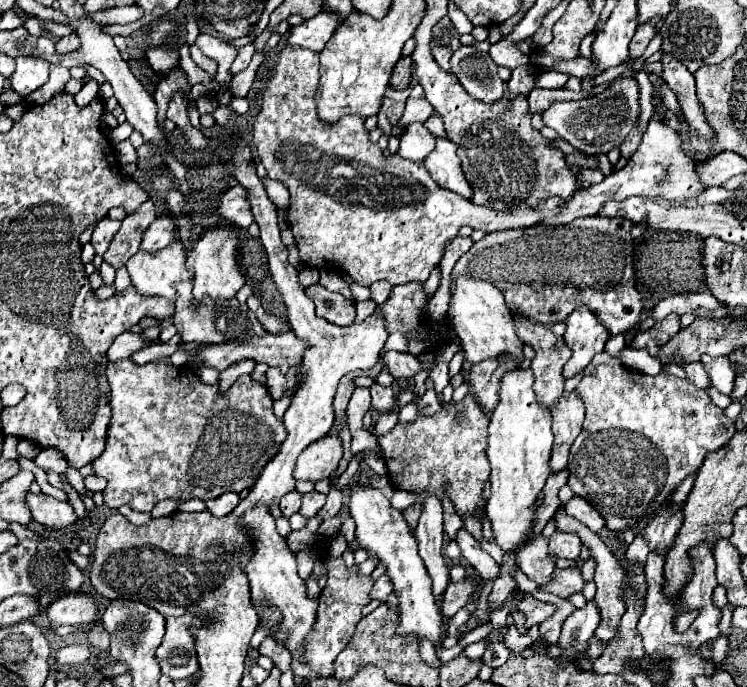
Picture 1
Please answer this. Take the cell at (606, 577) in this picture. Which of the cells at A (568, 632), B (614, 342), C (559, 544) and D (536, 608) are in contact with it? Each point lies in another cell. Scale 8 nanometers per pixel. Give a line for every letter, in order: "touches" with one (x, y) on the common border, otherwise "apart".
A: touches (599, 615)
B: apart
C: touches (572, 534)
D: apart

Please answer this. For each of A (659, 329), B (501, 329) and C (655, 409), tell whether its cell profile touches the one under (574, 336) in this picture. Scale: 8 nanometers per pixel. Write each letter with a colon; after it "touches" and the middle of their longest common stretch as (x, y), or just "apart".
A: apart
B: apart
C: touches (592, 359)

